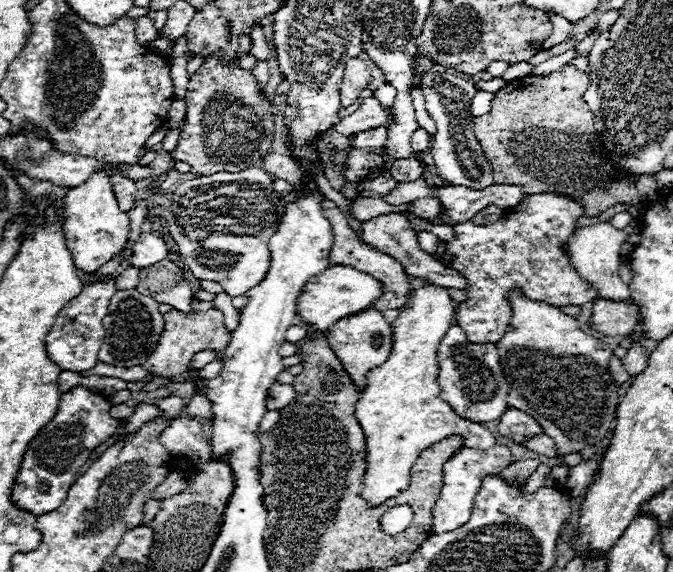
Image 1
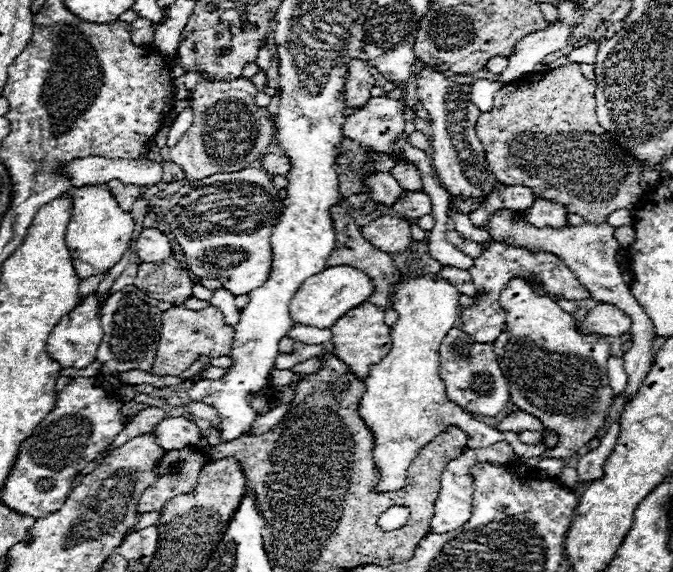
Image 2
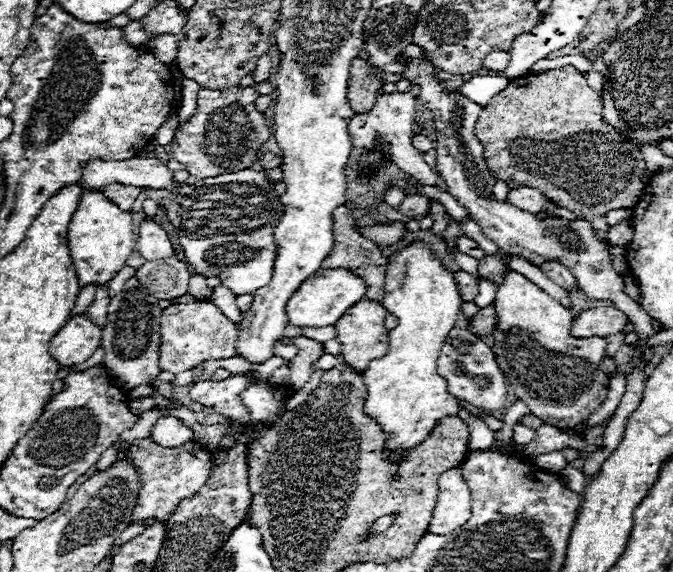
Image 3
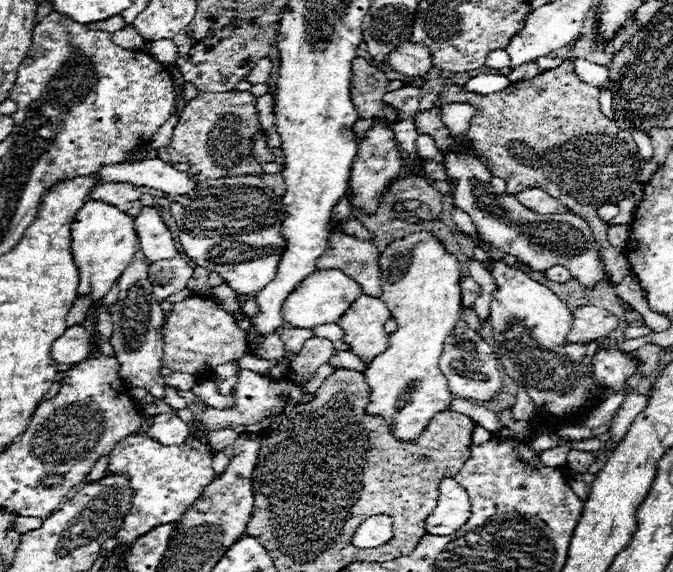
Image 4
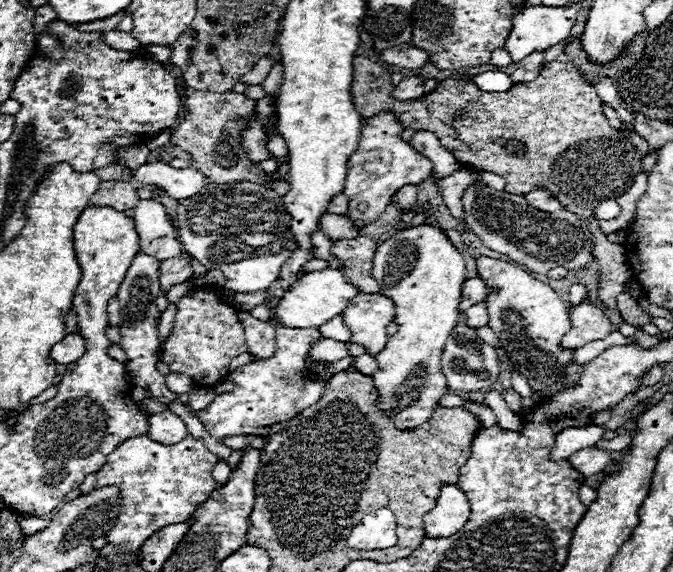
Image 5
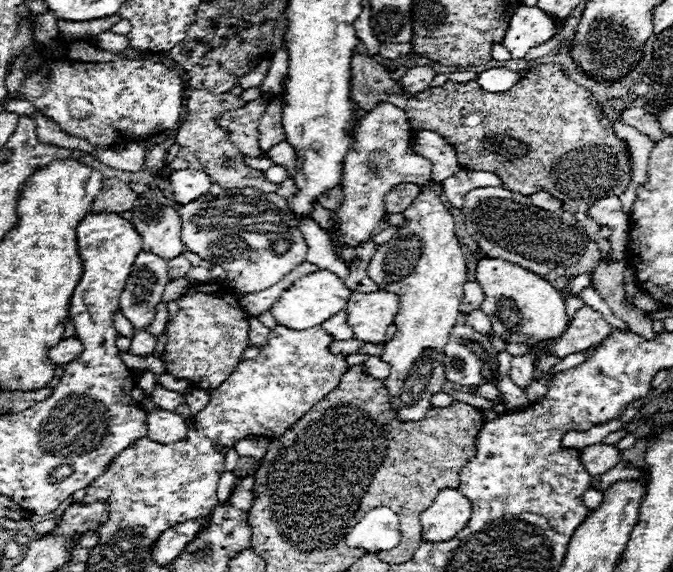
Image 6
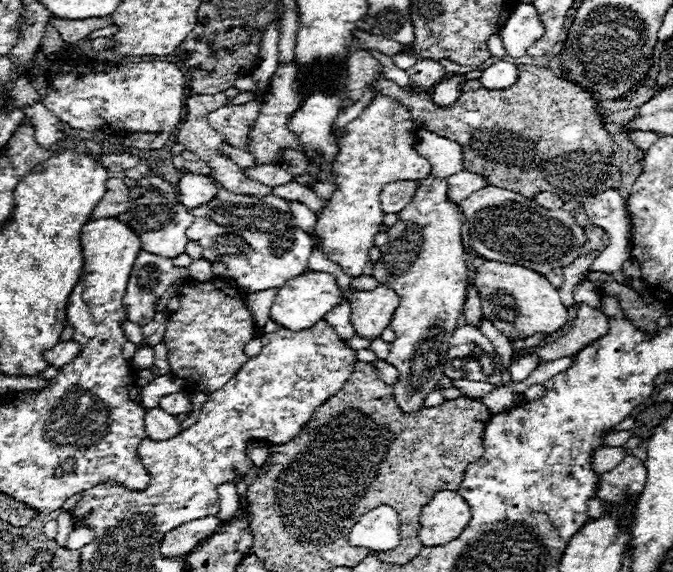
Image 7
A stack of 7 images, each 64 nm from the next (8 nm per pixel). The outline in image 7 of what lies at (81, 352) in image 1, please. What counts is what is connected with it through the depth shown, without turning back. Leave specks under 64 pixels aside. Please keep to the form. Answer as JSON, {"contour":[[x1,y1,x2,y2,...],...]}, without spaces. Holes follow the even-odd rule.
{"contour":[[74,340,68,342,58,342,56,346,52,346,48,352,44,352,44,360,54,366,54,368,62,368,64,364,68,364,70,360,74,360,80,352,80,344,76,344]]}

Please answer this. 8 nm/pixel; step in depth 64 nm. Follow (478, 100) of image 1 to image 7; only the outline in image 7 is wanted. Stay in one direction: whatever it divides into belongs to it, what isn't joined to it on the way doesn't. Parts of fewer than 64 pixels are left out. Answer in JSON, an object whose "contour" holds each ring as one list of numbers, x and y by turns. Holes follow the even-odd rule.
{"contour":[[496,62,492,66,488,66,482,76,480,76,480,82,488,88,488,90,496,90,496,88,508,88,516,82,518,74,516,74,516,64,512,62]]}

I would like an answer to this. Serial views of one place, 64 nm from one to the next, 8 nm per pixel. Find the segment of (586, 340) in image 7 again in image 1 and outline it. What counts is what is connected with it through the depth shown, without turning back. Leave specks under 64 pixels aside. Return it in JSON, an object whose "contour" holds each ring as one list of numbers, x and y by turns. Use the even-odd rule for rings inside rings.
{"contour":[[594,300,590,326,604,336,628,336,638,322,640,306,632,306,628,302,612,302,612,300]]}

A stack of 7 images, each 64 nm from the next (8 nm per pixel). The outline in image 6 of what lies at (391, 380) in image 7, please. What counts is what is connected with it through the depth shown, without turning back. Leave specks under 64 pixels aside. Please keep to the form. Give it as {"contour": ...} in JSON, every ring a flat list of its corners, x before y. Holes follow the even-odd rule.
{"contour":[[372,356,370,360,366,360,366,362,364,362,364,366,366,366,368,374,372,374,372,376,374,376,374,378,378,378,378,380,386,380,386,378,388,378,388,374,390,374,390,366,388,366,388,364,384,364,378,356]]}

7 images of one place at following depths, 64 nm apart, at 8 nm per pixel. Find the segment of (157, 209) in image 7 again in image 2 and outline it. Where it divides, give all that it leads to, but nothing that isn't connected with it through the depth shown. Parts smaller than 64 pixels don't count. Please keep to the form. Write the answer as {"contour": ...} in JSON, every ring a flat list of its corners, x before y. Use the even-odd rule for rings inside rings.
{"contour":[[144,228,136,240,136,254,142,262,166,260,172,256,170,240,158,228]]}

